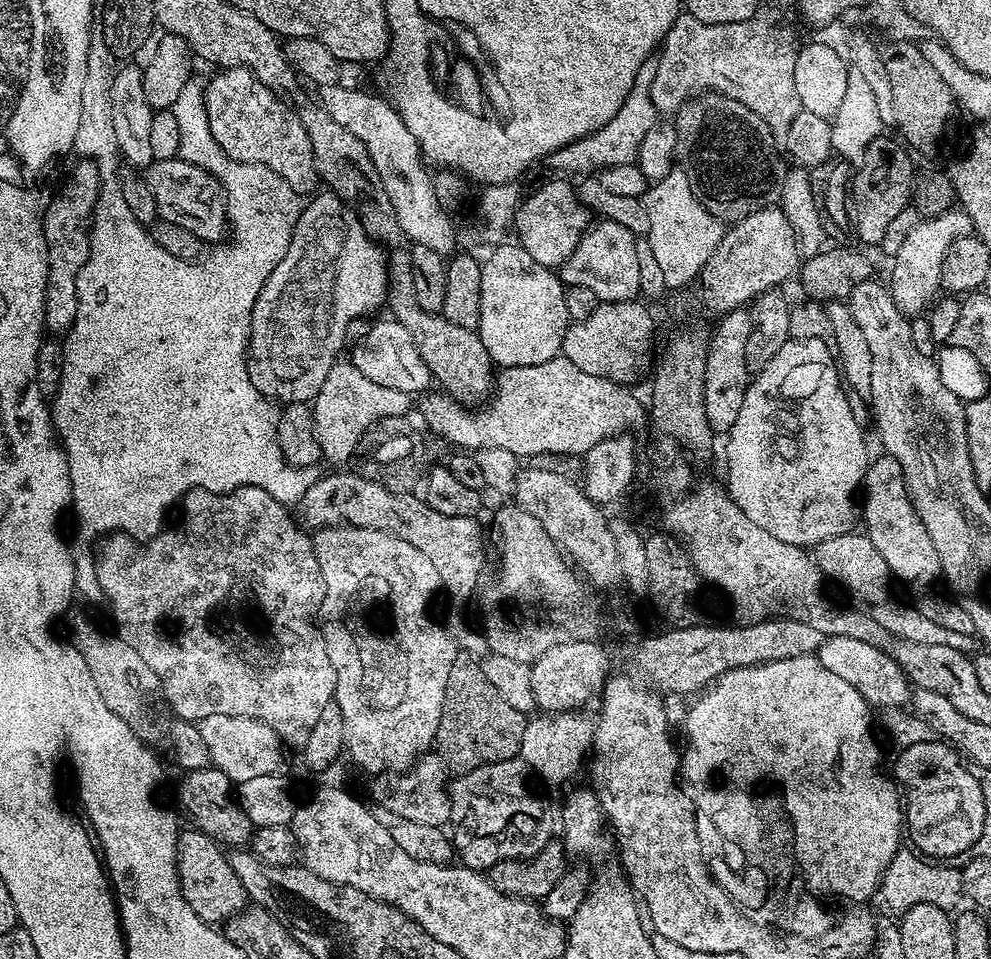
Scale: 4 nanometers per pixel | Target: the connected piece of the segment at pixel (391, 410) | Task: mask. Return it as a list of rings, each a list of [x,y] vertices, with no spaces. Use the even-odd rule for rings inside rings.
[[[346,360],[336,363],[326,376],[312,409],[315,414],[315,436],[321,455],[332,462],[348,463],[355,457],[365,432],[383,420],[401,419],[410,408],[411,393],[391,390],[366,378],[357,367]]]

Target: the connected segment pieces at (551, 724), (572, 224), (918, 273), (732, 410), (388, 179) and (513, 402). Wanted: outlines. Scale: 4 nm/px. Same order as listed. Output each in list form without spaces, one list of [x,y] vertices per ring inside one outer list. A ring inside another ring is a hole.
[[[565,710],[549,714],[540,714],[540,717],[529,719],[523,728],[522,742],[520,743],[519,759],[529,767],[536,775],[540,775],[541,780],[548,786],[560,786],[566,783],[581,766],[585,763],[588,751],[592,747],[593,734],[596,729],[595,719],[586,715],[582,710]]]
[[[560,178],[549,179],[532,197],[525,199],[516,209],[514,232],[517,232],[521,248],[542,266],[553,270],[574,254],[574,246],[584,237],[590,227],[590,212],[579,199],[568,200],[568,204],[556,204],[556,188],[560,188]]]
[[[951,208],[943,214],[925,217],[910,230],[898,254],[892,258],[892,270],[888,289],[895,305],[905,316],[923,313],[937,297],[941,282],[942,261],[950,246],[960,237],[973,235],[972,222],[966,213],[958,208]]]
[[[747,311],[725,312],[719,317],[720,325],[711,333],[706,358],[706,378],[704,379],[704,409],[713,433],[726,434],[742,410],[742,398],[746,390],[750,373],[746,366],[746,342],[750,338],[753,317]]]
[[[338,83],[323,89],[319,93],[319,103],[330,114],[330,118],[338,122],[338,126],[350,130],[350,134],[354,134],[354,138],[366,146],[366,154],[370,154],[370,162],[374,162],[374,170],[378,170],[379,189],[390,202],[405,237],[412,244],[426,246],[442,257],[451,255],[456,244],[451,215],[440,205],[434,176],[427,172],[429,169],[422,163],[422,153],[414,134],[406,130],[406,124],[396,109],[382,96],[371,96],[368,92],[344,87],[343,83]]]
[[[563,354],[556,356],[550,362],[542,362],[538,366],[514,366],[500,368],[494,380],[494,395],[483,406],[473,410],[447,395],[423,397],[420,412],[428,423],[428,428],[436,436],[441,436],[448,444],[453,444],[456,450],[477,450],[481,448],[498,447],[499,450],[510,450],[519,458],[529,458],[538,454],[558,454],[580,458],[592,447],[612,436],[622,436],[631,433],[631,428],[639,426],[646,420],[646,408],[640,405],[640,400],[631,392],[631,387],[617,384],[614,380],[594,378],[578,370]]]

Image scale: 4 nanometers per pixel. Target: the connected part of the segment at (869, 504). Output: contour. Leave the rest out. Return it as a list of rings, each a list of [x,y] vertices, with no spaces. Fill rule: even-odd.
[[[880,454],[868,465],[862,485],[862,525],[863,531],[874,542],[874,550],[882,554],[889,573],[916,588],[924,588],[932,584],[936,576],[941,575],[938,554],[934,550],[934,542],[930,542],[930,534],[926,534],[926,526],[918,518],[908,490],[904,486],[902,466],[893,456]]]

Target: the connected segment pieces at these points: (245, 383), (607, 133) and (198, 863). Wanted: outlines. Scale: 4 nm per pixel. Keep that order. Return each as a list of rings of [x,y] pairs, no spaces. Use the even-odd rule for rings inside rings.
[[[193,78],[186,86],[186,90],[182,90],[182,94],[178,94],[178,102],[174,102],[174,106],[170,110],[174,114],[174,118],[178,118],[180,156],[185,160],[195,162],[202,170],[215,176],[224,188],[226,205],[228,204],[228,220],[232,223],[232,241],[225,248],[218,249],[209,258],[208,264],[202,264],[203,262],[180,261],[161,250],[155,251],[153,247],[148,248],[136,233],[138,231],[136,219],[123,210],[110,212],[110,216],[113,216],[112,220],[106,218],[106,221],[96,222],[88,232],[90,234],[90,254],[86,266],[82,266],[82,270],[78,274],[78,314],[74,320],[74,326],[62,340],[64,369],[62,370],[60,388],[50,400],[52,426],[56,430],[60,443],[64,446],[64,453],[68,459],[70,482],[72,483],[70,508],[71,511],[76,511],[76,520],[80,523],[81,530],[88,536],[104,538],[109,534],[120,533],[141,542],[153,540],[154,537],[165,531],[164,519],[167,518],[168,511],[172,507],[175,509],[181,503],[184,493],[190,492],[194,488],[231,490],[241,488],[243,484],[256,484],[259,488],[275,493],[279,484],[288,484],[289,490],[292,491],[293,501],[298,502],[306,494],[310,485],[310,477],[307,476],[309,473],[303,467],[293,467],[282,454],[280,443],[276,437],[277,405],[273,401],[261,397],[254,382],[250,382],[250,374],[248,373],[248,337],[252,334],[254,302],[258,298],[266,278],[270,278],[274,266],[278,266],[278,262],[282,262],[282,258],[286,258],[286,250],[290,250],[290,238],[294,234],[294,226],[300,217],[302,196],[282,178],[278,178],[278,174],[274,174],[274,170],[270,170],[264,164],[243,164],[232,160],[220,149],[218,142],[214,142],[214,138],[210,134],[208,115],[204,105],[204,89],[205,85],[199,84],[199,79]]]
[[[655,52],[642,62],[626,100],[610,122],[604,124],[598,131],[568,143],[566,147],[560,147],[546,158],[547,164],[558,171],[555,173],[564,176],[570,176],[568,174],[587,176],[599,169],[633,163],[637,159],[638,148],[644,136],[658,122],[658,111],[651,100],[651,86],[658,71],[659,58],[659,53]]]
[[[181,831],[176,838],[176,873],[180,879],[180,889],[200,920],[213,926],[223,925],[245,907],[244,888],[221,845],[205,832],[187,831]]]

